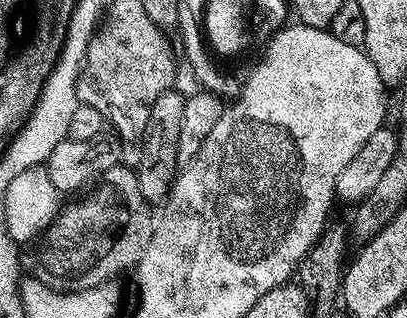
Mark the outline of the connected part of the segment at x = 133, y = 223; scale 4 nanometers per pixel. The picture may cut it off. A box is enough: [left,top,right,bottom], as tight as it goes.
[36,164,152,293]

